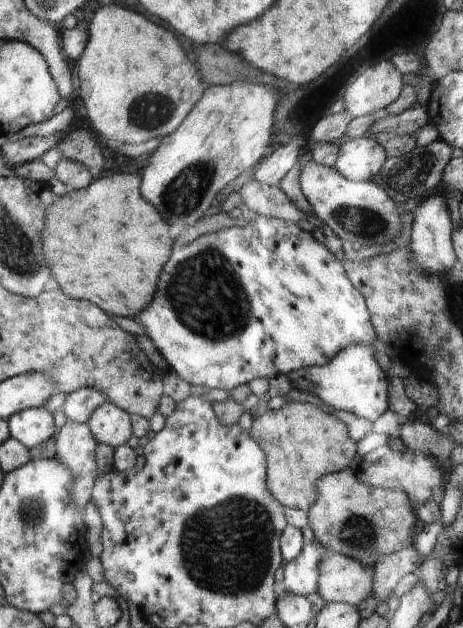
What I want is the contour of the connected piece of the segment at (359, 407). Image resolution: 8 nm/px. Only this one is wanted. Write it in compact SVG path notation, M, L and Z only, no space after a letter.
M363 343L348 346L339 352L331 362L328 362L327 366L307 366L303 370L295 370L295 372L287 374L291 388L316 394L321 398L323 405L333 406L337 411L353 413L355 416L369 420L369 422L377 420L387 410L387 386L389 386L389 382L387 382L385 372L381 370L381 366L375 360L373 345L374 343Z

